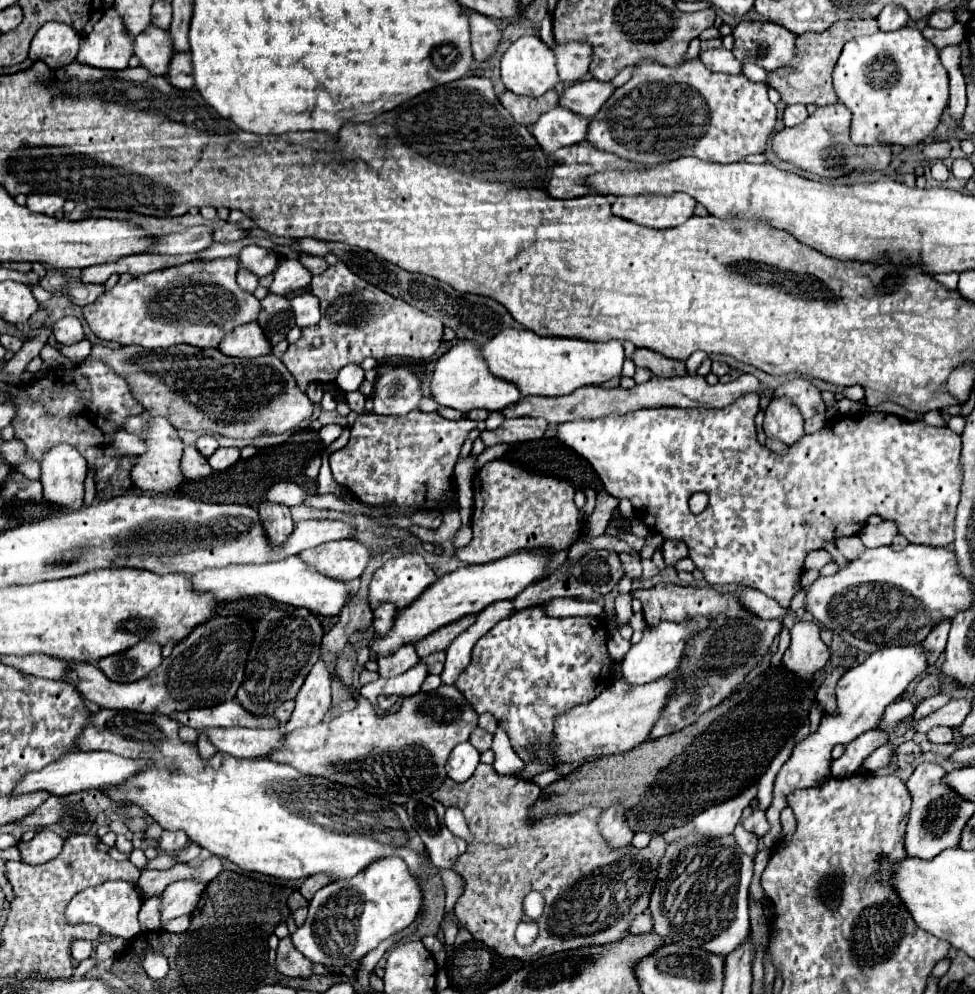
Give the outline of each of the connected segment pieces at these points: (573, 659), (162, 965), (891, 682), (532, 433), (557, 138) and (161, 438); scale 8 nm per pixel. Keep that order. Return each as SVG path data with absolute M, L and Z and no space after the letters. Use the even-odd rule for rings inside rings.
M544 606L526 608L500 620L490 632L486 632L476 642L472 650L472 662L458 676L454 686L464 694L464 698L474 706L478 714L490 712L496 716L496 720L508 732L514 752L518 752L524 762L552 760L546 752L540 754L526 752L526 746L528 742L532 742L532 738L548 740L554 728L554 718L560 712L566 712L578 704L588 704L610 684L614 660L606 650L606 642L608 642L608 632L604 620L580 618L580 616L552 618L544 612Z
M148 952L148 954L144 954L142 962L144 962L146 974L152 976L152 978L164 978L164 976L168 974L168 962L166 962L166 958L160 956L160 954Z
M912 644L912 646L892 646L892 648L882 648L874 654L870 654L862 664L852 666L836 686L836 696L838 696L838 716L822 716L822 722L818 730L810 736L806 736L792 752L788 762L782 766L782 770L776 776L774 782L774 800L770 808L766 810L766 816L770 823L770 830L763 837L764 844L771 849L776 845L781 837L780 810L786 806L786 796L796 790L796 788L810 788L820 782L824 782L830 776L830 752L836 744L848 744L854 740L858 734L868 732L876 728L878 720L884 714L884 708L894 702L906 686L926 672L928 668L928 656L930 652L922 644Z
M508 418L496 428L494 432L484 430L480 434L482 442L486 446L496 446L496 444L514 444L514 442L528 442L528 440L538 440L544 436L548 422L540 418Z
M558 106L536 120L532 134L536 136L538 144L550 154L562 146L586 140L588 124L590 118L584 118L582 114Z
M152 418L148 422L148 426L144 428L144 438L142 440L146 442L146 452L136 456L136 460L132 464L132 470L130 470L132 482L140 490L150 492L150 494L174 492L180 486L180 482L184 480L184 476L180 472L180 458L182 458L184 442L180 440L176 428L172 428L172 424L166 422L166 418Z

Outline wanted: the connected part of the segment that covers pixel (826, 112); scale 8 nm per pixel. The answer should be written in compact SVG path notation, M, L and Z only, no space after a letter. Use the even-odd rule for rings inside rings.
M844 104L816 108L816 112L812 112L802 124L780 130L772 138L772 148L782 160L818 174L820 178L836 178L852 170L884 170L892 160L892 146L888 146L886 142L856 146L850 140L850 110Z

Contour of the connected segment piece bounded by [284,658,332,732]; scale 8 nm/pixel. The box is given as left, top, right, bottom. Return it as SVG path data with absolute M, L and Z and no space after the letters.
M320 658L316 666L310 670L308 678L304 680L304 686L300 688L300 694L296 696L296 708L290 716L290 720L284 724L284 732L292 732L302 726L314 726L322 722L324 714L330 708L330 682L332 674L328 664Z

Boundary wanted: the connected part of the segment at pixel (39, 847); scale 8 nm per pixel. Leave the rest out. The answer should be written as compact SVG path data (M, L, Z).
M42 830L36 832L36 836L30 842L18 842L18 850L22 852L22 862L28 864L44 864L56 854L60 854L64 840L52 832L52 830Z

